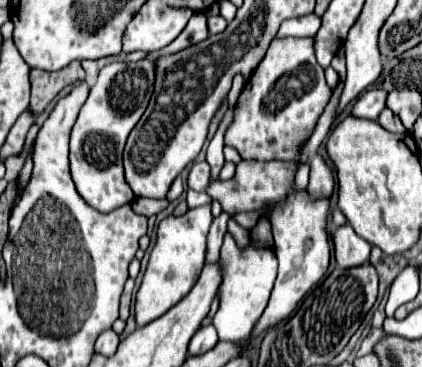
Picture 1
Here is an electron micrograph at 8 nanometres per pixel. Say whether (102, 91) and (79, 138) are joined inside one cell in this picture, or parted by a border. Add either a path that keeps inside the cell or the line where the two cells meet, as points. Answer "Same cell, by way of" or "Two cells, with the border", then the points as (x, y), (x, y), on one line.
Same cell, by way of (95, 116)

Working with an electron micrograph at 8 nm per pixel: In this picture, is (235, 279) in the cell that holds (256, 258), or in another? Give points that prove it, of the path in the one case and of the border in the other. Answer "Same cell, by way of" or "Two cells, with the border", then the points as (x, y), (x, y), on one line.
Same cell, by way of (244, 279)

